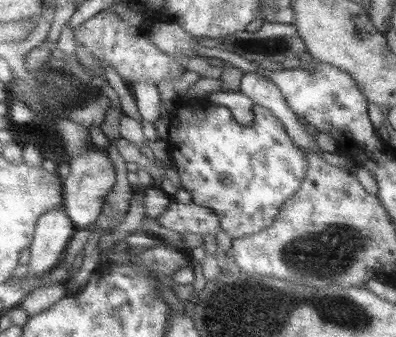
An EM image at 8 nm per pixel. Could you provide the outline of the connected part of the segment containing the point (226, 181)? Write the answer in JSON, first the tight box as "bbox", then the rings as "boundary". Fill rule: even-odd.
{"bbox":[167,98,307,238],"boundary":[[[207,98],[192,102],[179,101],[171,113],[176,133],[167,140],[181,184],[190,195],[192,203],[211,209],[219,216],[221,228],[228,236],[242,238],[268,228],[280,213],[280,207],[300,190],[307,169],[305,152],[292,144],[283,124],[268,108],[252,106],[254,122],[242,126],[226,106],[219,106]]]}

